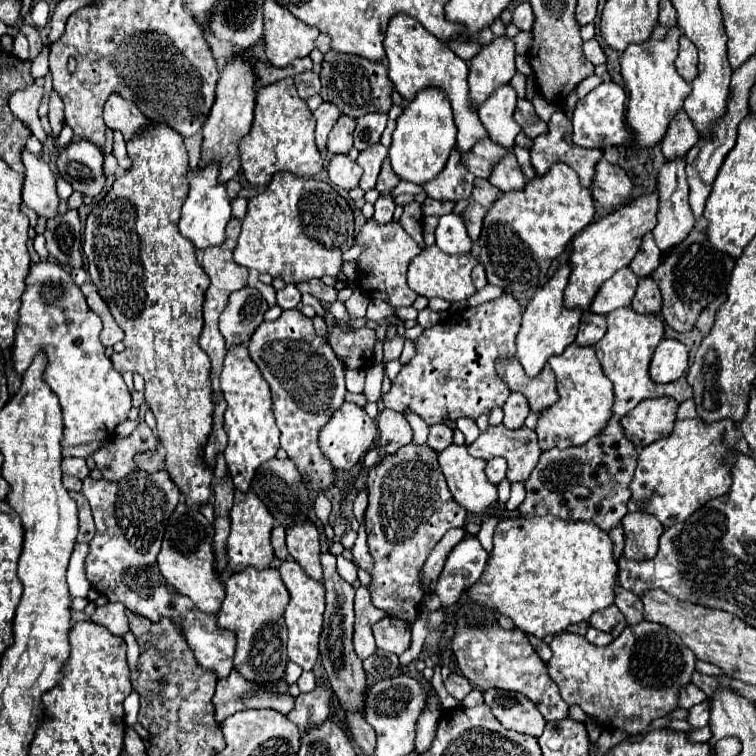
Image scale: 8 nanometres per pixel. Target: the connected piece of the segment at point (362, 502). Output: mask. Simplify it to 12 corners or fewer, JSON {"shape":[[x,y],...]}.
{"shape":[[361,491],[353,499],[353,515],[363,525],[363,513],[367,509],[367,491]]}

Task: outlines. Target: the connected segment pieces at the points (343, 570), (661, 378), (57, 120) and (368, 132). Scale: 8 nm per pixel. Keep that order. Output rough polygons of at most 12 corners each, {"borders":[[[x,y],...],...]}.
{"borders":[[[343,555],[337,557],[337,569],[345,581],[357,579],[357,569]],[[663,339],[651,357],[655,383],[677,381],[689,351],[677,339]],[[55,91],[49,93],[51,141],[65,125],[63,101]],[[385,113],[357,119],[355,149],[375,143],[387,125]]]}

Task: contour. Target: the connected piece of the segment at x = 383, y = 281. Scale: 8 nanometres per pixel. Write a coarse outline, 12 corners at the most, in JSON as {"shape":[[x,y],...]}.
{"shape":[[369,219],[355,285],[369,299],[413,305],[405,273],[423,249],[395,221]]}

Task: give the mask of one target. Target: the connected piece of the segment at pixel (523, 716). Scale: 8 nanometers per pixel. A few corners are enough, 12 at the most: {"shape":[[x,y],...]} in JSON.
{"shape":[[483,691],[505,729],[541,737],[545,719],[521,693]]}

